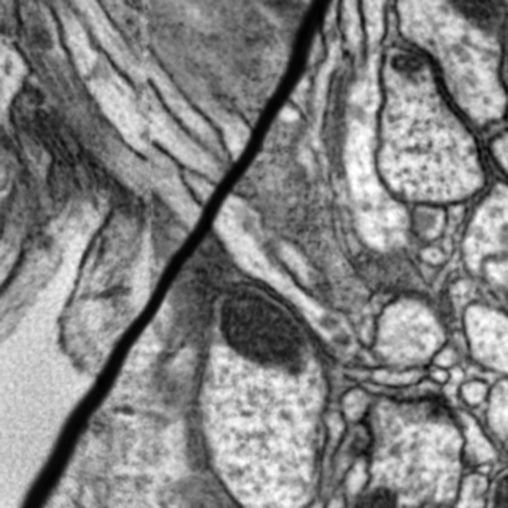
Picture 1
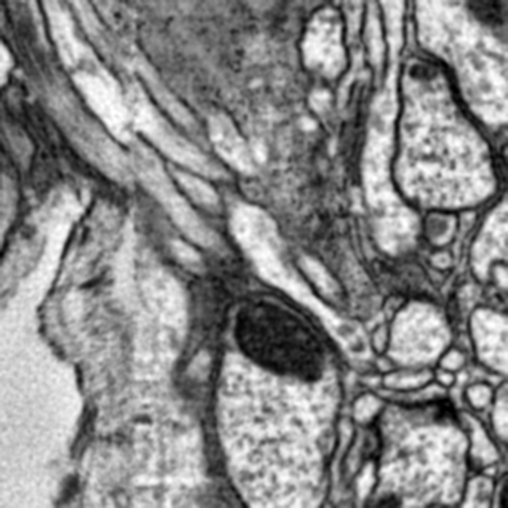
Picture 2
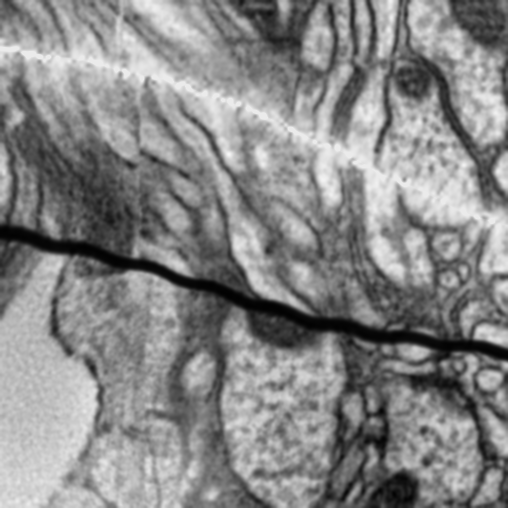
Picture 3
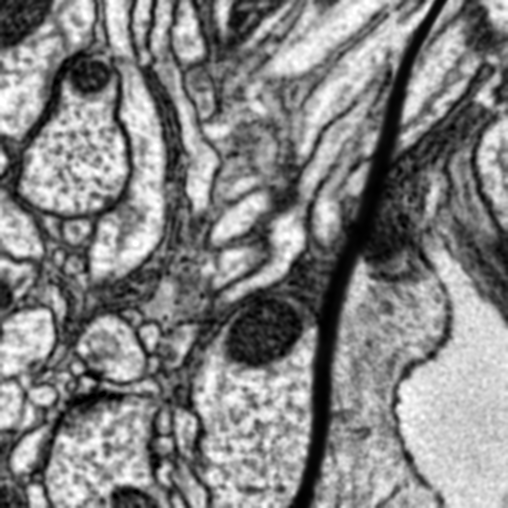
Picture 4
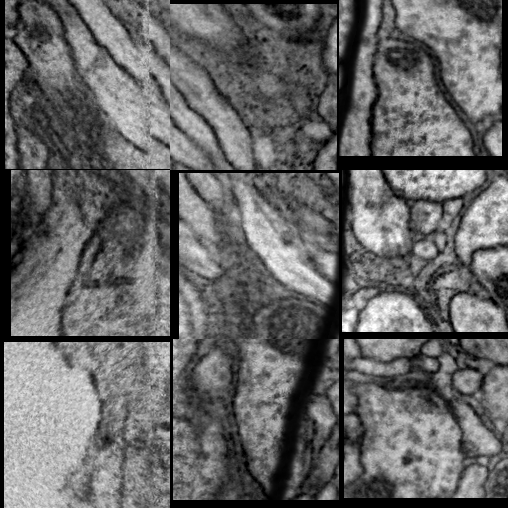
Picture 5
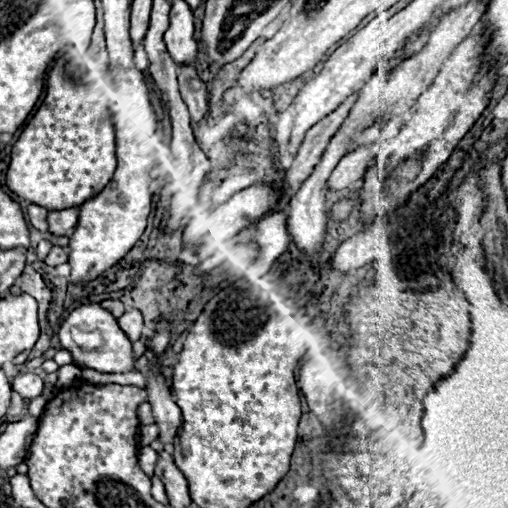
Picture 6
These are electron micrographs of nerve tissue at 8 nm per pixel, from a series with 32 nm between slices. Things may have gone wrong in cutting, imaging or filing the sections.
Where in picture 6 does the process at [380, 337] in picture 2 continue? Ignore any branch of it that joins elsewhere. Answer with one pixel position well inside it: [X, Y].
[131, 323]

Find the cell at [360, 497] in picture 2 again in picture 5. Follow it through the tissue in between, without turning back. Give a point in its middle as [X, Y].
[351, 468]

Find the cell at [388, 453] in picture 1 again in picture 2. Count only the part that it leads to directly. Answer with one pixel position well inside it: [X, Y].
[424, 463]

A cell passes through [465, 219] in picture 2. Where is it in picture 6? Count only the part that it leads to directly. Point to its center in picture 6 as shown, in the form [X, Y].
[37, 216]

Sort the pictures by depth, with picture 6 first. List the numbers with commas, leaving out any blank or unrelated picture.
6, 4, 3, 5, 1, 2

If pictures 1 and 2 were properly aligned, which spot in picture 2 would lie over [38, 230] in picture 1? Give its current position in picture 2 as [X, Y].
[21, 221]

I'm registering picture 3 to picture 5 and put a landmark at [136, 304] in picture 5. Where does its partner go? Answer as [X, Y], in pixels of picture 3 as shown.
[127, 294]

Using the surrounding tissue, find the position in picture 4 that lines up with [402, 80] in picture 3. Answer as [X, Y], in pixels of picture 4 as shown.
[100, 76]

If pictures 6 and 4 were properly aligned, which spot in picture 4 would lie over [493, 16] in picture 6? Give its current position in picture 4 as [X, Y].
[476, 6]

